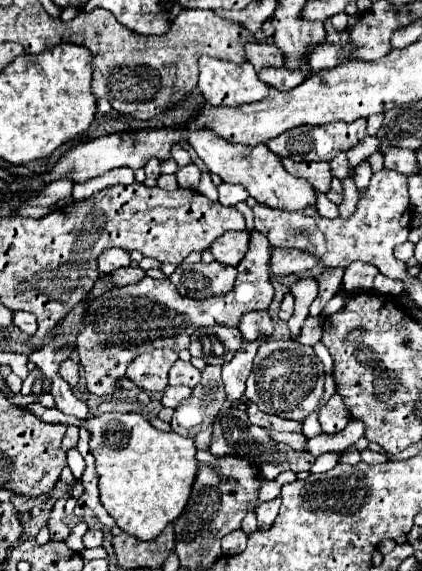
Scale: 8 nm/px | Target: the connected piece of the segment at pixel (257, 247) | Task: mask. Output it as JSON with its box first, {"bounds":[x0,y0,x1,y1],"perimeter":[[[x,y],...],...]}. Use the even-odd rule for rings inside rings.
{"bounds":[76,231,274,397],"perimeter":[[[254,231],[250,237],[250,249],[240,261],[238,277],[232,289],[232,297],[210,297],[210,299],[190,299],[178,295],[168,279],[144,277],[138,283],[126,287],[114,287],[104,295],[88,301],[84,327],[76,339],[76,351],[80,363],[86,371],[86,387],[98,397],[110,397],[120,389],[120,381],[126,377],[126,367],[138,355],[152,349],[172,349],[182,351],[190,347],[192,327],[204,325],[228,325],[238,327],[244,313],[268,309],[274,299],[274,287],[270,283],[270,243],[262,233]]]}

